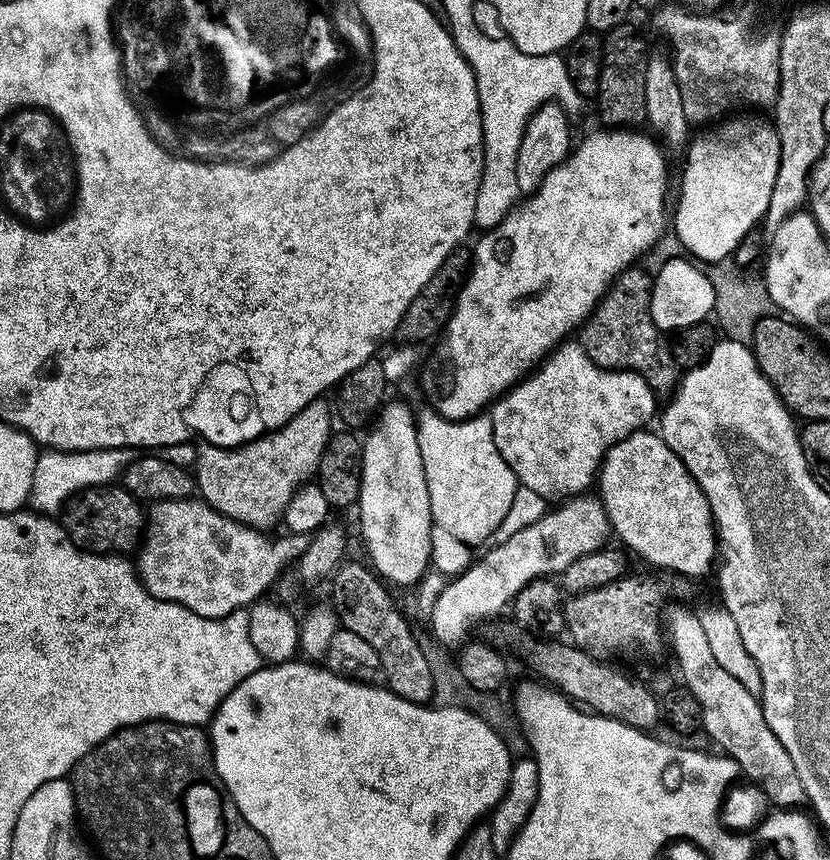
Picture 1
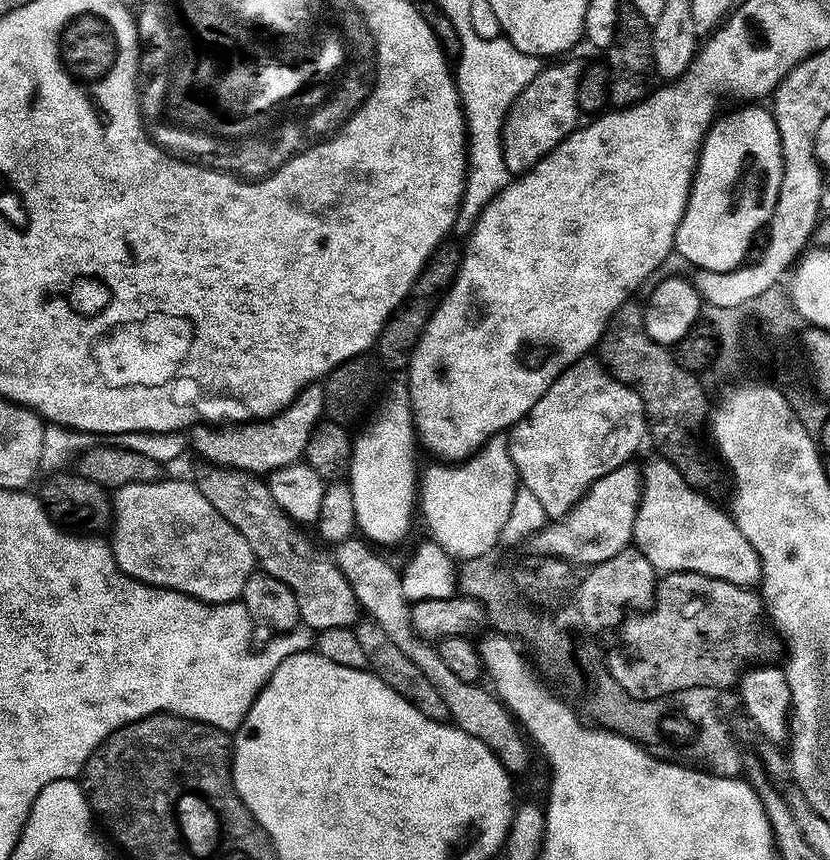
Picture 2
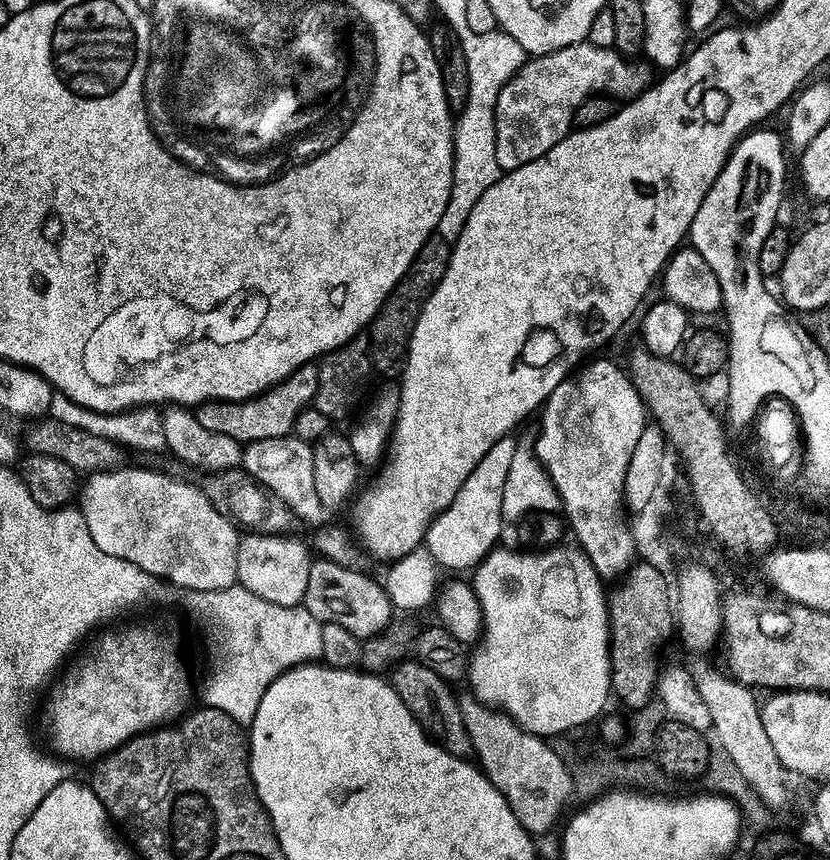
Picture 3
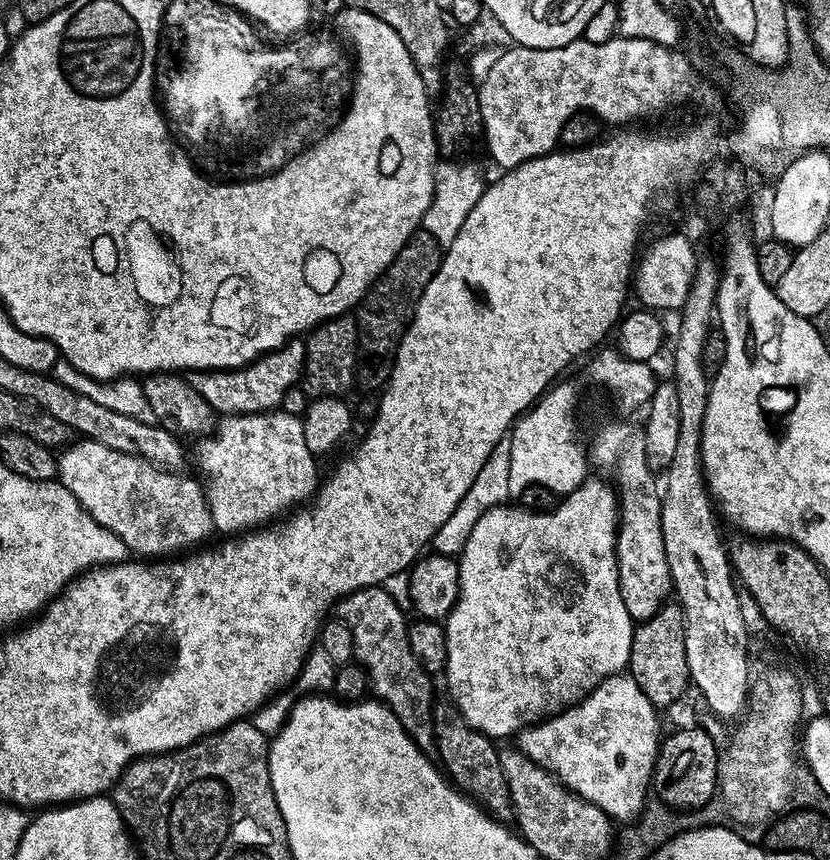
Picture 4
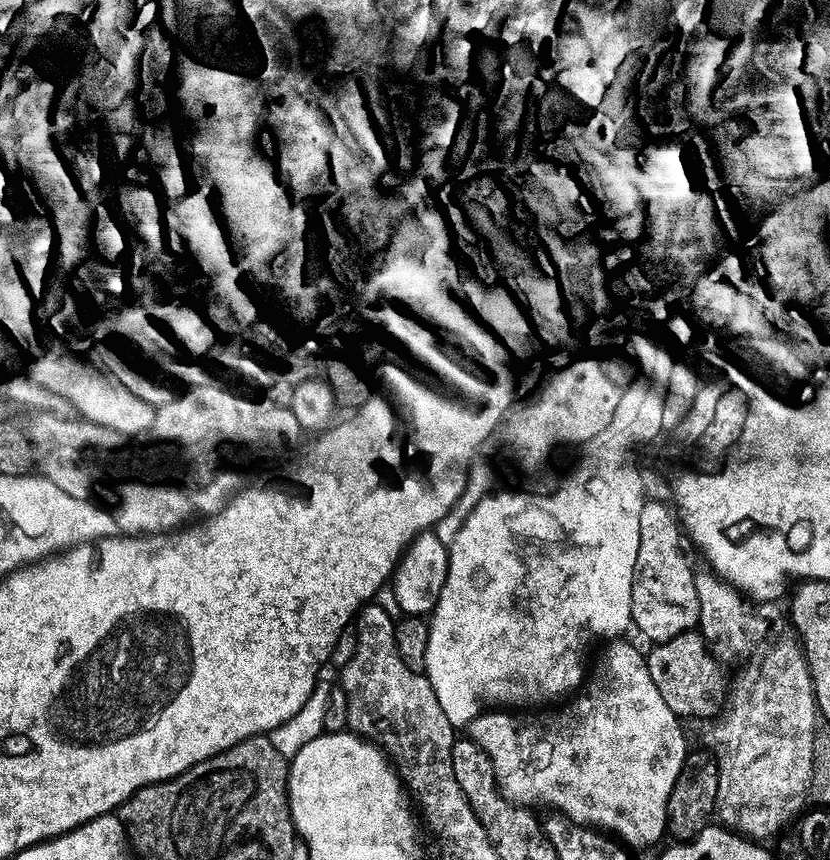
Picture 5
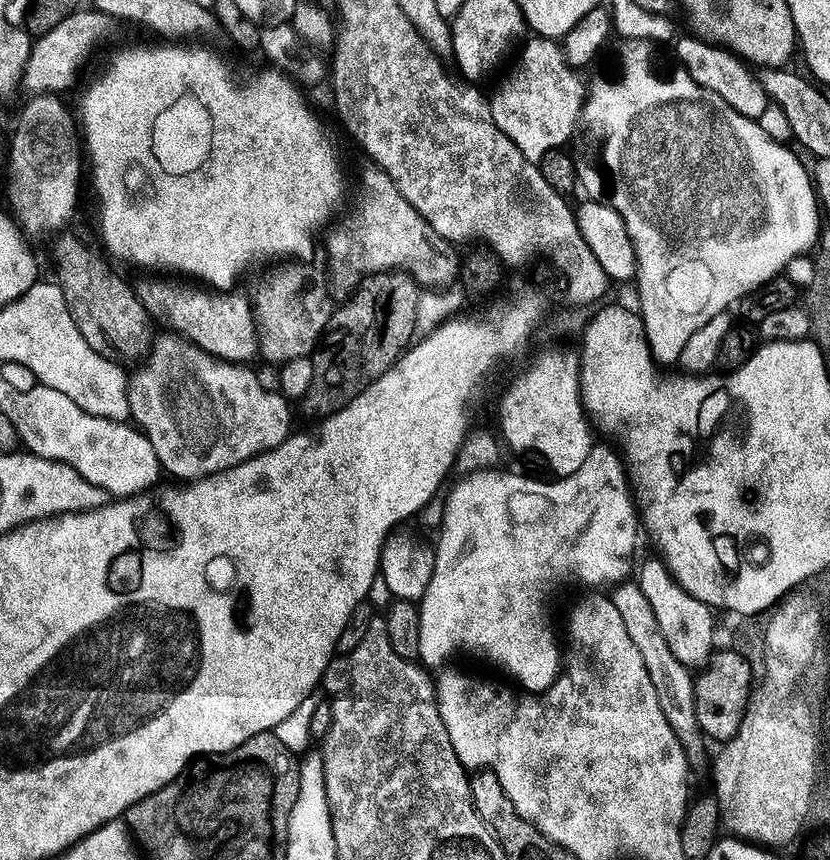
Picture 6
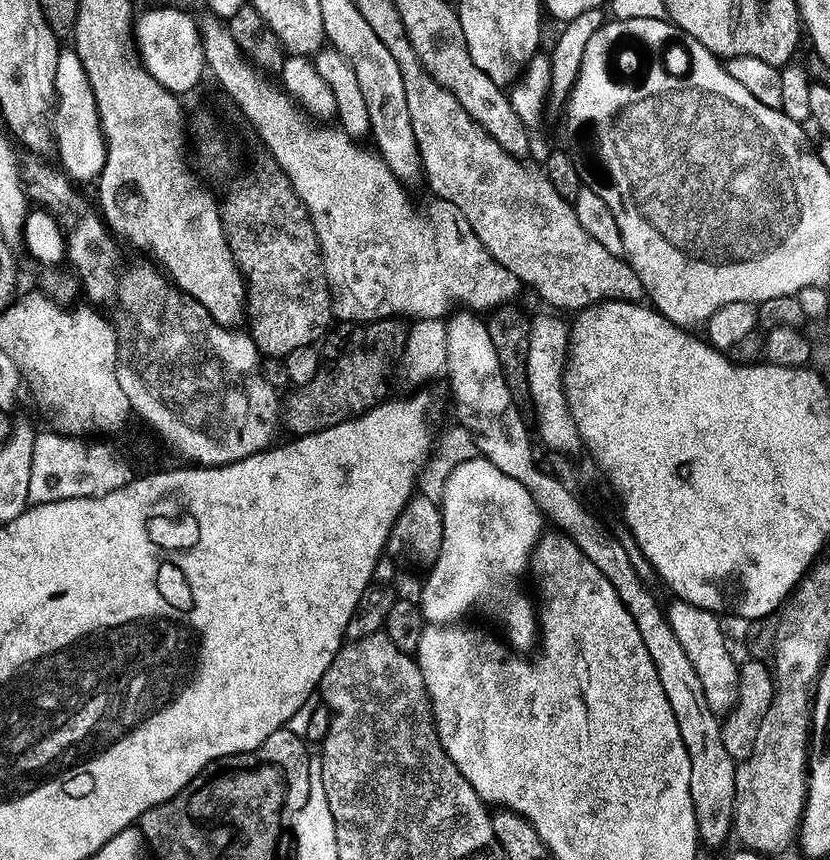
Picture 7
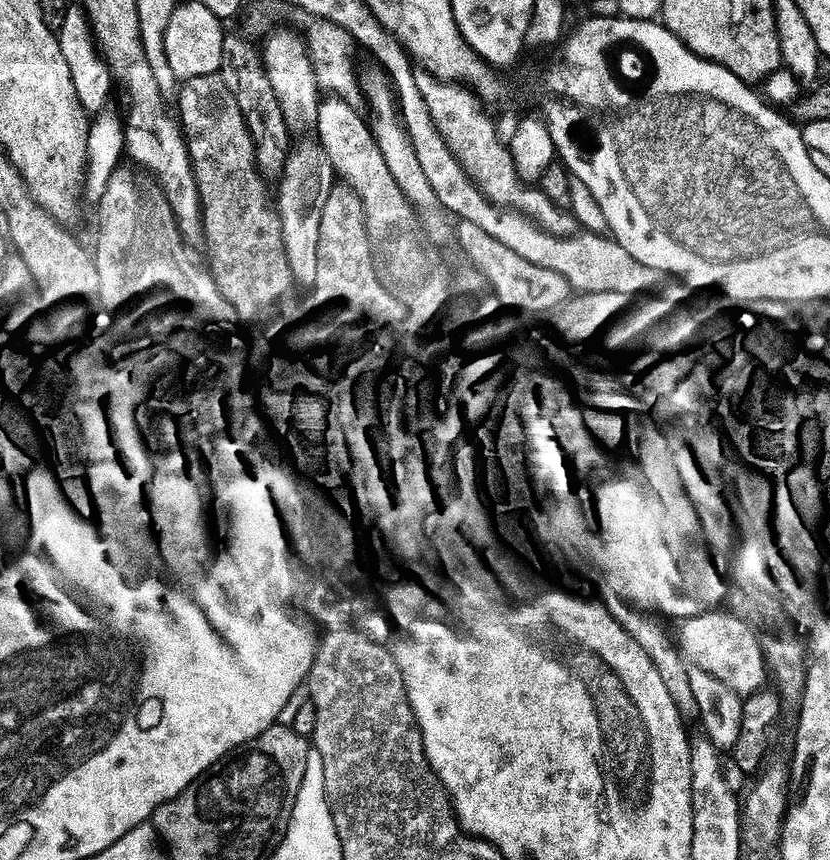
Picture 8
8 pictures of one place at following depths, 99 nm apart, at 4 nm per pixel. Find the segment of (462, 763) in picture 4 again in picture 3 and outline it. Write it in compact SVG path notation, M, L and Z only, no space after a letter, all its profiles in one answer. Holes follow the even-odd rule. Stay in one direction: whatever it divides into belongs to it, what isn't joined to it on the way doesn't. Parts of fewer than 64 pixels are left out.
M401 659L391 669L390 683L393 690L402 698L410 714L414 714L417 722L424 727L424 733L428 735L429 740L441 744L450 754L465 758L471 757L473 755L471 740L462 720L457 693L452 693L453 685L428 668L424 662L413 659Z

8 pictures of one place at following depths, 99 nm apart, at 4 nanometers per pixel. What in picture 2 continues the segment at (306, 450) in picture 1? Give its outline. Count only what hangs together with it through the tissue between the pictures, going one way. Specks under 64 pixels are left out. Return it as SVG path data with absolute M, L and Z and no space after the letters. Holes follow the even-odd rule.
M313 382L311 384L307 384L306 387L304 387L303 390L301 390L301 392L292 399L290 406L286 406L284 409L282 409L277 416L269 416L267 420L253 420L251 422L224 422L221 424L216 422L201 422L199 424L192 425L190 429L190 448L192 452L193 450L196 451L197 454L204 459L201 461L207 462L209 465L219 466L222 468L236 468L239 472L267 474L278 468L284 468L287 464L295 464L301 459L301 457L303 457L304 451L306 450L306 442L310 438L310 434L314 430L314 426L320 423L324 415L324 386L323 383Z

